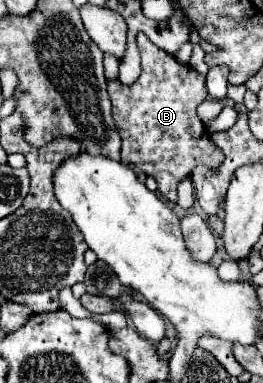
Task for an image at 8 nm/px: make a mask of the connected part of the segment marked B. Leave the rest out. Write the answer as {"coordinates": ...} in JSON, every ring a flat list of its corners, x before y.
{"coordinates":[[138,33,136,41,138,41,140,55,142,55,142,73,136,79,136,83,124,85,118,79,108,79,108,95,110,95,110,101,112,101,112,117,114,117,114,123,116,123,116,131,120,133,120,139,122,139,122,161,134,163,146,175,152,175,158,183,158,191,166,199,176,201,176,185,182,179,190,177,194,165,204,163,208,167,216,167,222,161,220,149,216,149,216,145,212,145,212,141,206,133,206,127,202,125,202,121,196,115,196,107,208,97,206,89,204,89,206,77,196,73,188,65,178,63,174,55,158,49,144,33]]}

